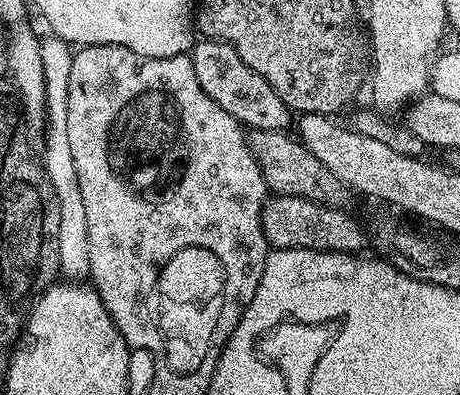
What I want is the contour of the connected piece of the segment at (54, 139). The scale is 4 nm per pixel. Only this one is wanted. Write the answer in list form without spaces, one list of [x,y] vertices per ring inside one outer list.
[[[50,35],[49,38],[43,40],[41,42],[41,51],[40,51],[40,59],[43,60],[43,73],[44,73],[44,83],[46,84],[46,112],[45,116],[48,118],[48,124],[45,126],[44,130],[44,167],[48,172],[51,173],[55,178],[55,182],[59,184],[62,188],[60,191],[60,199],[58,200],[58,210],[60,211],[60,235],[58,238],[60,239],[60,259],[58,260],[59,270],[64,274],[67,273],[67,278],[70,279],[82,279],[87,276],[90,272],[90,256],[88,255],[88,215],[84,215],[84,199],[80,195],[80,187],[78,186],[78,176],[76,175],[76,163],[72,159],[72,145],[68,143],[68,111],[66,108],[68,107],[68,79],[72,75],[72,59],[75,55],[75,50],[72,48],[72,45],[67,41],[62,41],[61,38]]]

